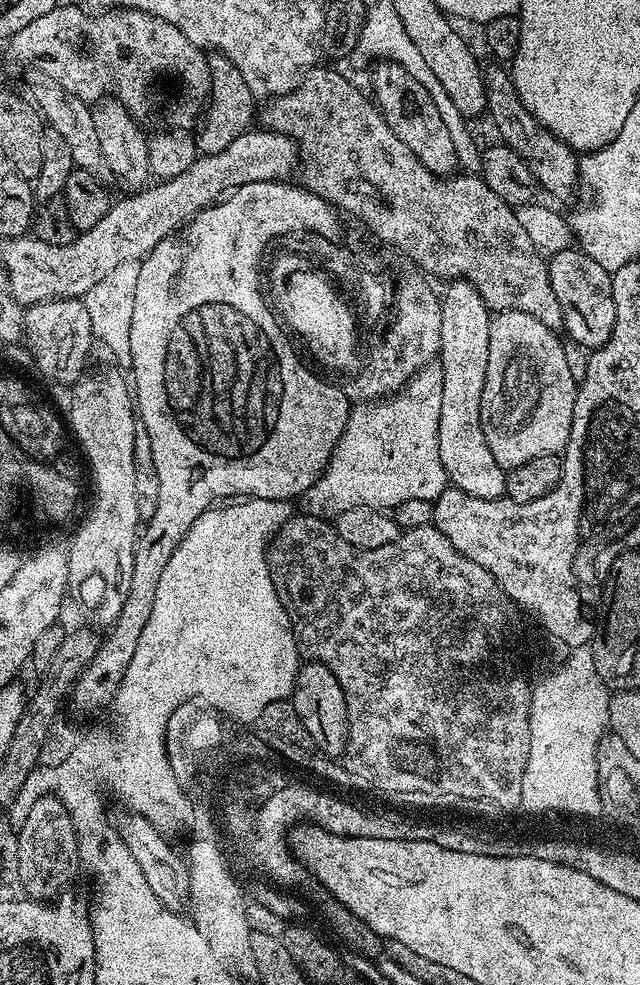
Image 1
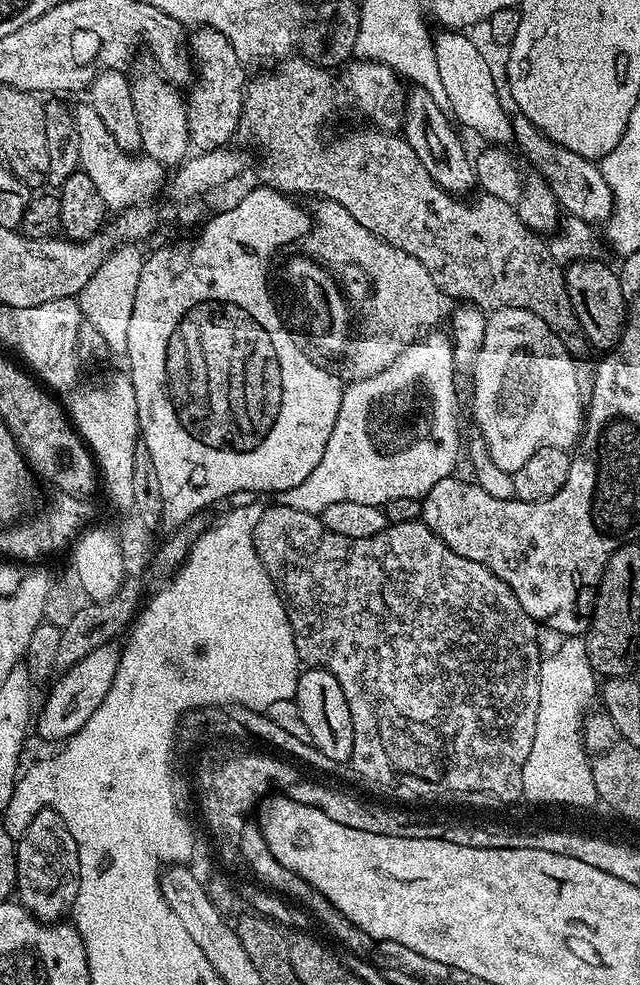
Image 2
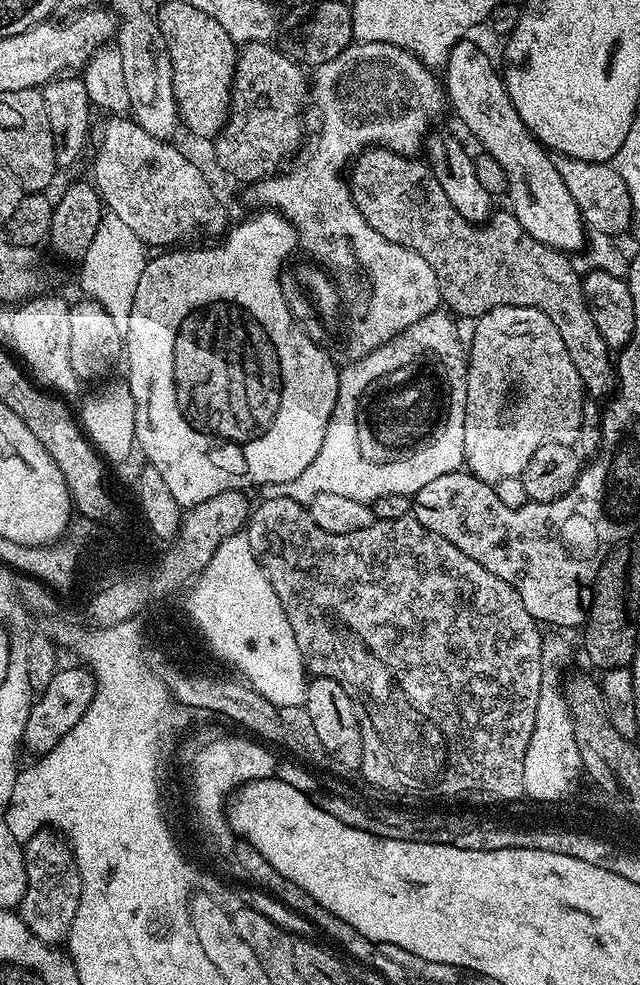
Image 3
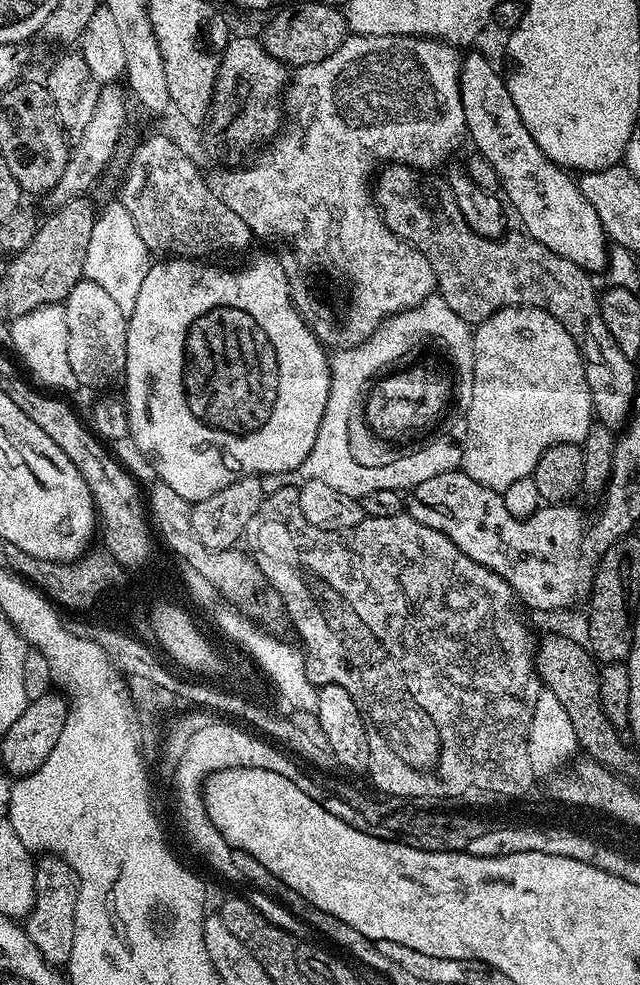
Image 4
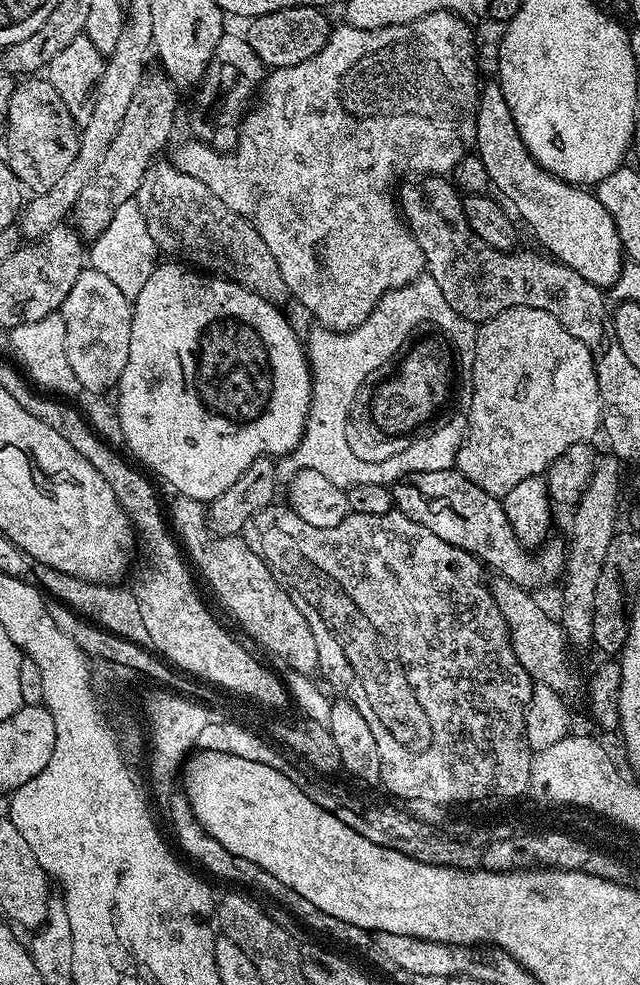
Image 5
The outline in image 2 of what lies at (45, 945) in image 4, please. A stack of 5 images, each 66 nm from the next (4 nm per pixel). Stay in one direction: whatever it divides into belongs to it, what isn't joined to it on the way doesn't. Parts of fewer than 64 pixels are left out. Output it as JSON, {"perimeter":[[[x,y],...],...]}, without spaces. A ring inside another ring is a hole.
{"perimeter":[[[43,808],[33,813],[30,826],[16,842],[16,898],[36,920],[59,923],[70,913],[80,885],[77,843],[60,813]]]}

